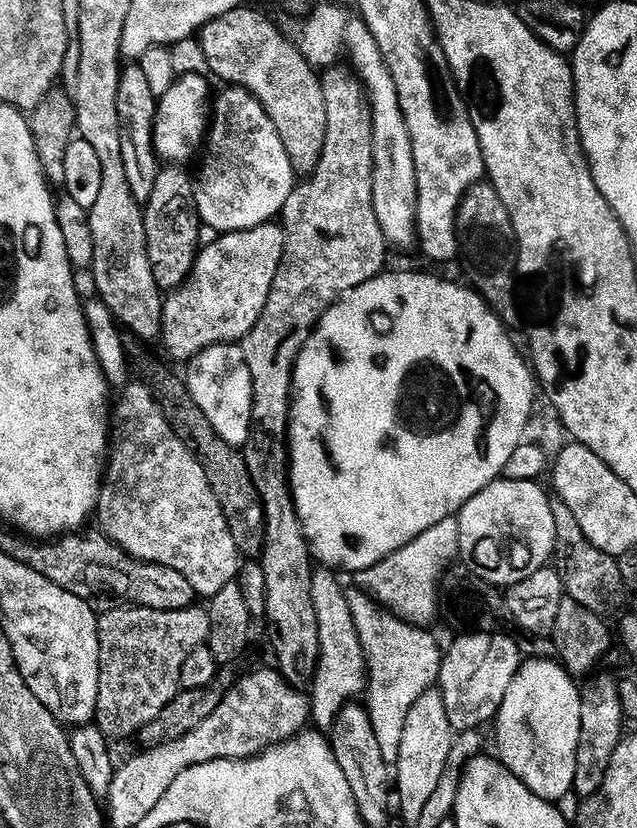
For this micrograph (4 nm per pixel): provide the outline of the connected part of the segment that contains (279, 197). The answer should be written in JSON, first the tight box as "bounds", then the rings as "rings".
{"bounds":[196,86,298,233],"rings":[[[228,86],[217,100],[215,97],[207,144],[208,153],[196,188],[196,205],[201,221],[207,227],[209,224],[213,233],[250,230],[283,213],[284,203],[298,183],[297,169],[264,101],[243,86]]]}

